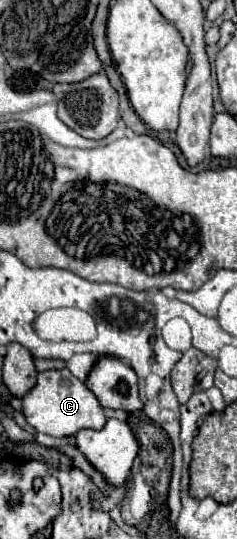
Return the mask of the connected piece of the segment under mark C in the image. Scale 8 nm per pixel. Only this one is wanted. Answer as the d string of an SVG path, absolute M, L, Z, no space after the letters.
M67 368L39 372L33 390L29 390L29 394L25 394L21 402L23 402L21 412L27 424L33 426L37 432L43 432L55 438L73 436L81 428L99 430L107 422L97 396L79 378L73 378L73 374L69 374Z

